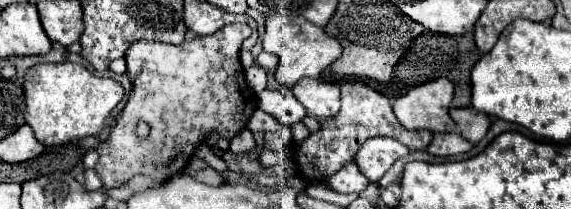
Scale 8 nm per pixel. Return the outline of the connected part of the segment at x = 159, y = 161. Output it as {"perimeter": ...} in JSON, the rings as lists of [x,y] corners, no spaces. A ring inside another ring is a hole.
{"perimeter":[[[235,22],[211,36],[185,40],[177,46],[143,40],[131,44],[125,54],[127,76],[133,86],[129,102],[119,114],[109,138],[95,148],[99,154],[95,172],[105,188],[121,188],[137,174],[163,184],[185,170],[207,134],[217,132],[231,140],[247,126],[247,120],[257,108],[257,94],[245,82],[239,50],[249,36],[249,24]],[[139,122],[149,124],[147,138],[135,134]]]}

